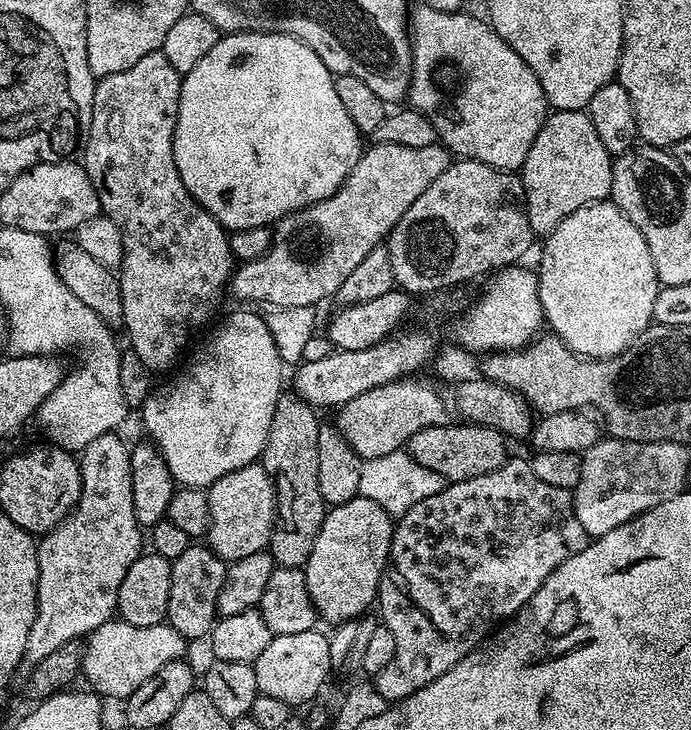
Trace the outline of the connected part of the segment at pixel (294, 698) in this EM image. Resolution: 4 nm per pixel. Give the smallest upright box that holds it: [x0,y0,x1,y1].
[254,630,334,706]

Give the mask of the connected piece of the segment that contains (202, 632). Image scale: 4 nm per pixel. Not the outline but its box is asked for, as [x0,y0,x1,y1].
[166,542,228,641]

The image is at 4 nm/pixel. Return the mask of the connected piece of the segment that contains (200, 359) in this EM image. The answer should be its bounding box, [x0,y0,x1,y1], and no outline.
[142,312,284,490]

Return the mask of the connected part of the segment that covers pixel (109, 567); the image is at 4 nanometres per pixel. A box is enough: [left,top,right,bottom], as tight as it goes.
[22,432,142,669]

